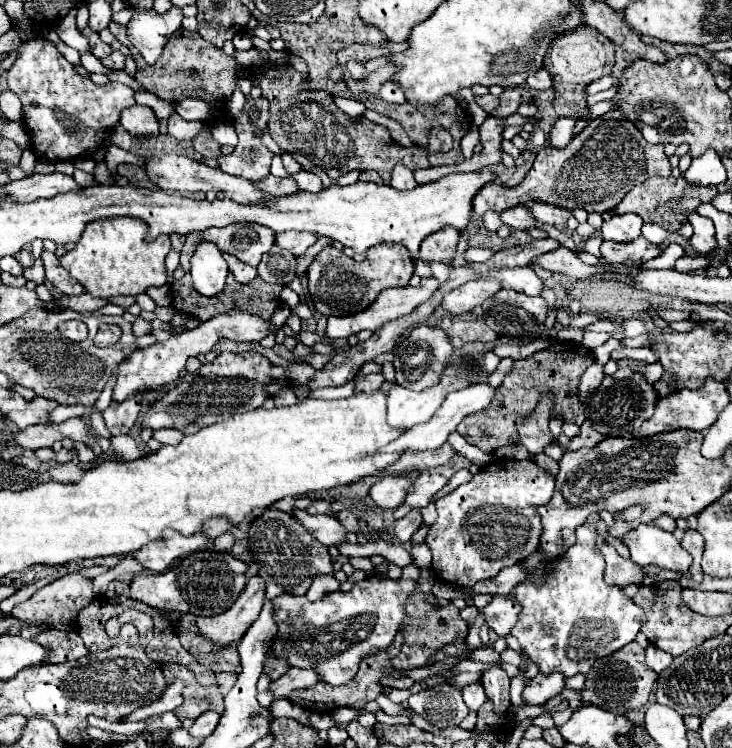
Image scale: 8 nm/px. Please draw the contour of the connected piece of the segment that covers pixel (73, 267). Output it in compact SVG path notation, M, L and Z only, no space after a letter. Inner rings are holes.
M98 219L86 225L80 241L60 257L60 263L94 297L140 295L150 287L166 285L164 259L170 251L168 235L160 235L154 241L146 241L146 235L148 225L142 219Z

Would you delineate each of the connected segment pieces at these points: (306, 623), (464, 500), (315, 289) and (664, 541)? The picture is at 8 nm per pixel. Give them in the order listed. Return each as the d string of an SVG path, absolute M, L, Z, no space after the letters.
M410 563L402 567L400 579L390 579L388 575L370 575L362 581L356 581L350 591L334 591L326 599L314 603L310 603L306 597L282 595L274 599L274 609L276 609L274 619L278 623L278 635L272 643L270 653L276 653L278 657L288 657L292 667L300 667L300 669L314 667L320 673L322 681L330 685L344 685L356 675L358 665L364 657L386 649L392 643L394 635L402 629L402 623L406 619L406 601L414 593L418 579L420 579L420 569L414 563Z
M498 459L478 471L470 483L440 497L436 501L438 519L426 537L436 577L456 587L472 587L476 581L492 579L500 569L530 557L542 535L538 507L552 495L554 477L546 475L532 459Z
M396 243L376 245L368 249L368 257L364 261L354 261L342 251L334 247L326 247L322 253L314 257L314 261L308 267L308 287L310 287L312 303L322 315L344 317L364 311L370 303L374 303L378 293L384 289L406 287L412 273L414 273L414 263L404 245L396 245Z
M654 521L638 523L638 527L630 529L622 541L630 549L630 559L634 563L642 567L654 563L688 575L688 567L692 563L690 553L674 539L672 533L660 529Z

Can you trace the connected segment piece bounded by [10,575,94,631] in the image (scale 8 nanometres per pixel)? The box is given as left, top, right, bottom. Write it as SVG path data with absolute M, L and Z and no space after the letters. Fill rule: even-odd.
M66 575L46 587L42 587L40 591L36 591L28 601L24 603L18 603L10 615L18 617L18 619L24 619L24 621L34 621L34 623L44 623L44 621L50 621L56 629L72 629L76 623L76 615L82 607L86 607L90 601L94 599L94 593L92 593L92 587L90 587L90 579L82 577L82 575Z

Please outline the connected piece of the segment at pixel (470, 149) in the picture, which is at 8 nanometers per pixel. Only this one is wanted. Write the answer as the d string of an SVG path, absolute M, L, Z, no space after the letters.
M473 127L462 138L462 153L466 159L470 159L474 155L474 147L480 143L479 128Z

